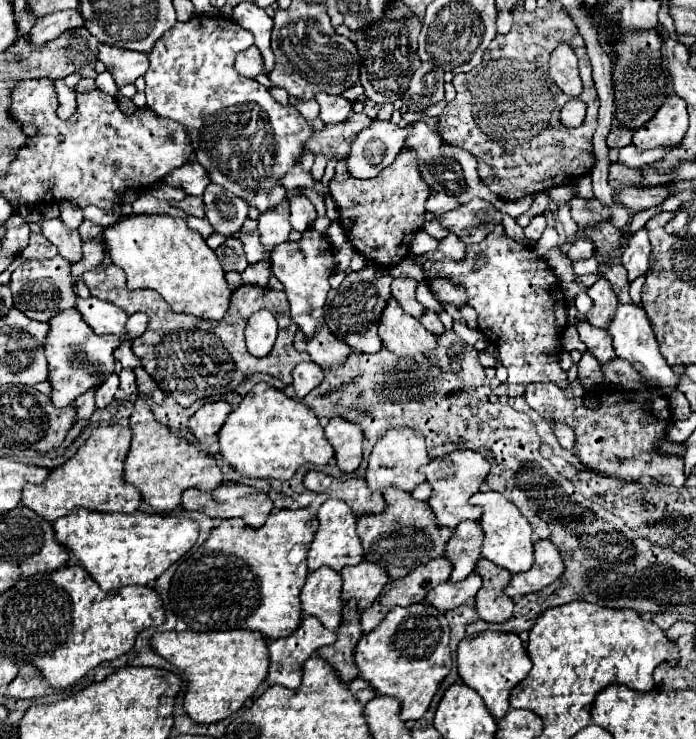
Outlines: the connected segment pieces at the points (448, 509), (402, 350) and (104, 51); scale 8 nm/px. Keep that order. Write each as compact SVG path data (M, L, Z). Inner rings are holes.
M464 449L464 451L452 451L444 457L436 457L432 459L428 465L422 467L424 475L426 475L426 481L432 485L432 495L428 499L428 505L432 507L436 519L440 525L444 527L450 527L454 529L460 521L466 521L466 519L472 519L472 521L478 521L482 511L480 509L474 509L468 499L470 495L474 495L480 485L484 483L488 471L490 471L490 463L476 451L470 451L470 449Z
M394 299L388 301L382 313L378 335L384 347L396 357L412 357L416 353L430 353L438 345L436 335L426 331L420 321L406 315Z
M100 45L98 59L112 73L118 87L126 83L134 83L138 77L142 77L148 71L148 63L150 63L146 53L108 47L108 45Z

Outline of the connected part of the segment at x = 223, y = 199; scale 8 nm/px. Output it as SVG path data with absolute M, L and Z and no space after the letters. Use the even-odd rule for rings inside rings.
M210 183L204 191L204 209L214 231L224 237L238 233L242 223L248 219L248 203L240 197L226 195L224 187L216 183Z

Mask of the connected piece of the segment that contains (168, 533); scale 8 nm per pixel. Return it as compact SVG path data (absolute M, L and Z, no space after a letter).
M74 509L54 521L54 535L68 553L76 555L80 565L100 585L102 591L126 585L150 585L174 561L178 561L198 539L198 523L192 519L174 519L170 515L146 513L98 513Z

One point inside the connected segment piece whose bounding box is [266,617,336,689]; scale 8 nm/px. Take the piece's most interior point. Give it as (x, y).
(287, 656)

